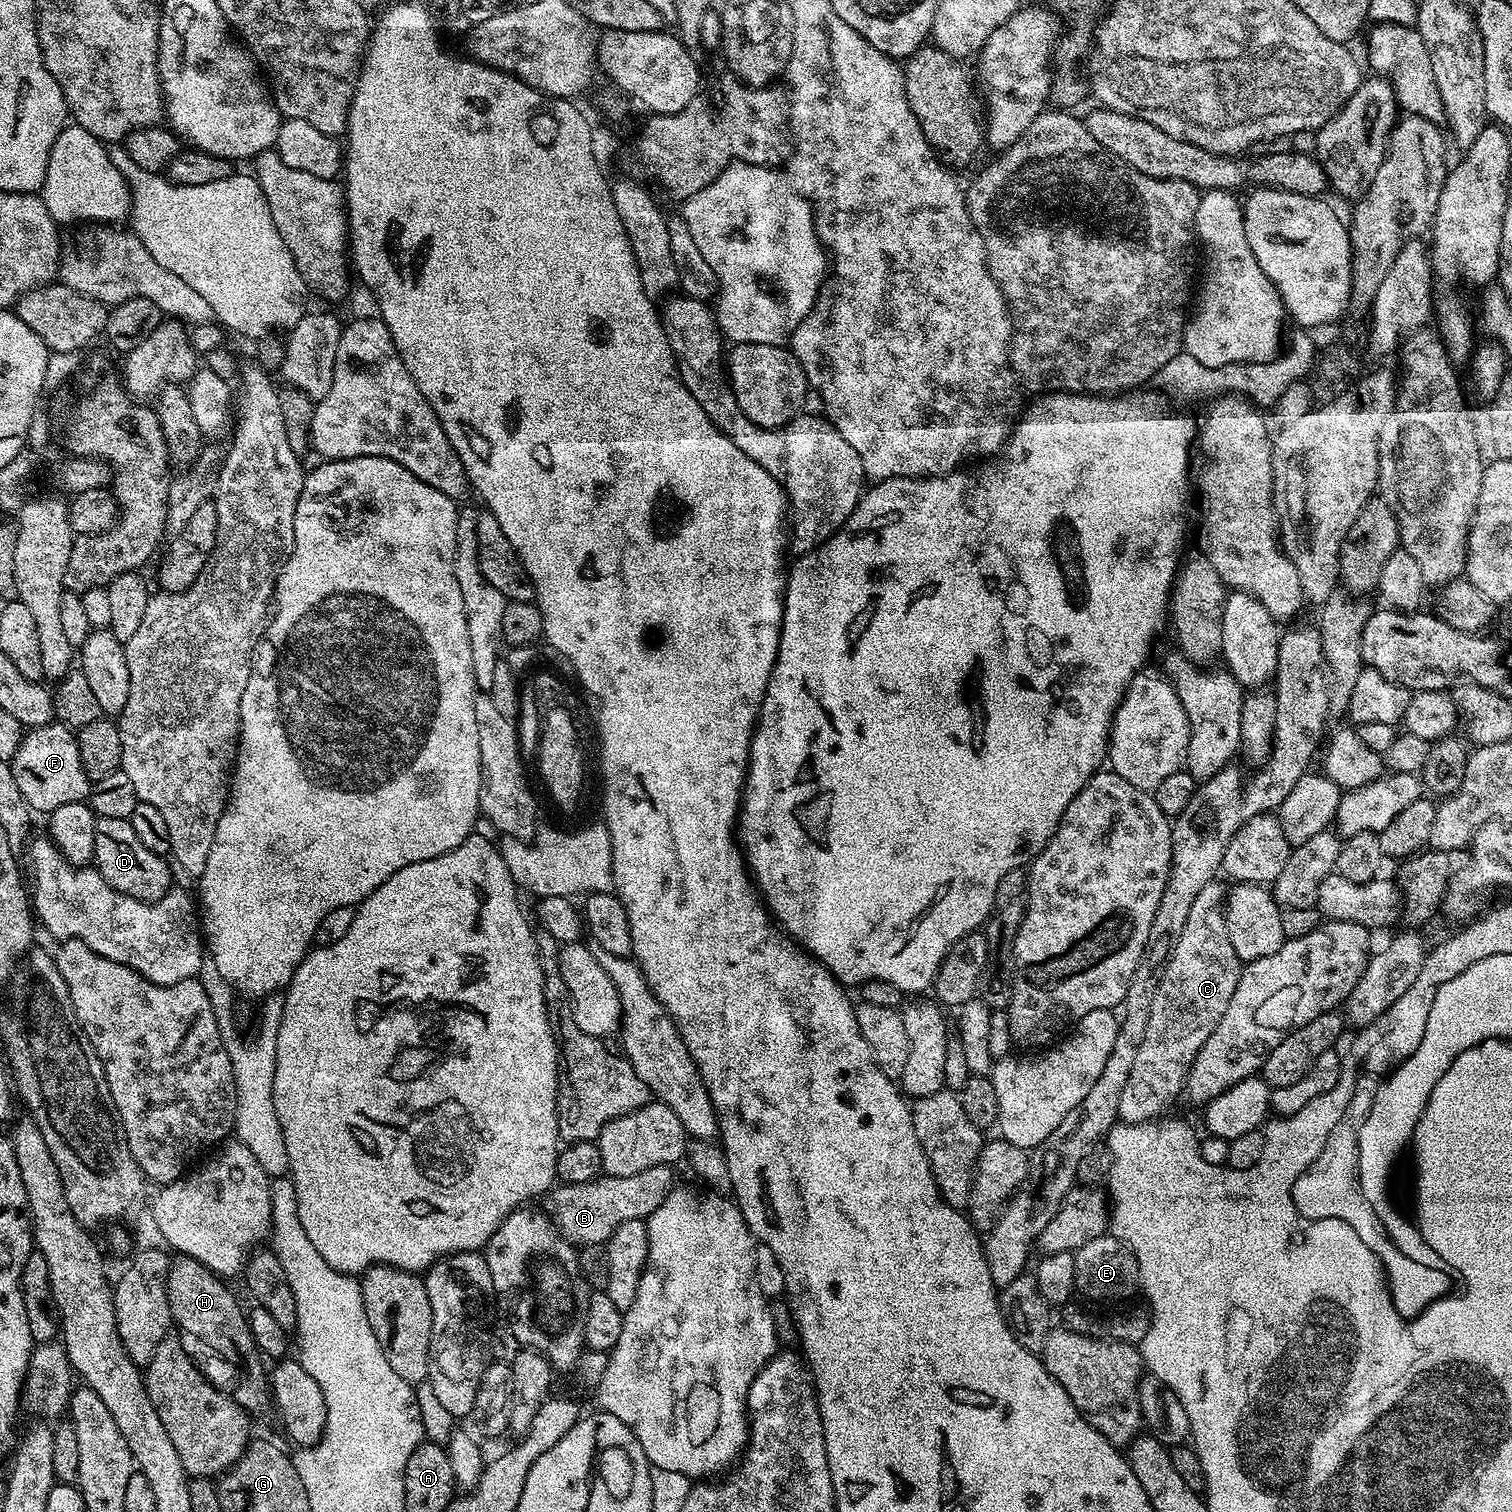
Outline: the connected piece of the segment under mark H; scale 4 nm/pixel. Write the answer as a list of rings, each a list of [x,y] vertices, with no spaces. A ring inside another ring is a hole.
[[[177,1255],[168,1265],[168,1305],[172,1311],[175,1327],[189,1332],[196,1340],[201,1340],[208,1348],[213,1348],[220,1356],[225,1356],[232,1364],[240,1367],[240,1380],[236,1384],[234,1399],[249,1414],[264,1412],[273,1403],[270,1391],[270,1376],[265,1361],[256,1349],[245,1305],[236,1301],[236,1296],[227,1288],[225,1281],[211,1272],[202,1262],[189,1256]]]

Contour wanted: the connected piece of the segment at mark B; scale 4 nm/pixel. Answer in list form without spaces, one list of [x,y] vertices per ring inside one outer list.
[[[663,1164],[654,1166],[650,1170],[642,1170],[642,1174],[630,1174],[629,1176],[601,1174],[590,1182],[560,1184],[547,1193],[548,1208],[546,1207],[546,1212],[549,1217],[554,1218],[554,1223],[559,1228],[561,1236],[570,1241],[573,1246],[581,1246],[580,1244],[604,1246],[614,1234],[614,1230],[618,1230],[618,1226],[622,1226],[622,1222],[647,1221],[648,1215],[654,1210],[658,1210],[660,1203],[667,1198],[669,1192],[673,1191],[672,1172],[673,1169],[669,1165]]]

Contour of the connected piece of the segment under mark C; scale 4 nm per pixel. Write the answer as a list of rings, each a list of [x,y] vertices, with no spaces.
[[[1214,879],[1206,886],[1202,886],[1201,892],[1198,893],[1198,899],[1194,901],[1194,907],[1191,908],[1190,915],[1186,918],[1186,927],[1182,930],[1182,938],[1178,938],[1178,946],[1174,946],[1172,956],[1169,958],[1166,967],[1164,967],[1164,974],[1158,986],[1158,994],[1154,996],[1154,1006],[1150,1012],[1150,1023],[1146,1026],[1146,1038],[1142,1038],[1142,1046],[1138,1046],[1138,1054],[1134,1057],[1134,1067],[1130,1070],[1130,1082],[1126,1082],[1126,1087],[1122,1089],[1122,1098],[1118,1101],[1118,1117],[1123,1123],[1146,1124],[1163,1117],[1167,1113],[1164,1111],[1175,1102],[1176,1095],[1179,1097],[1183,1093],[1184,1083],[1188,1081],[1188,1071],[1192,1069],[1192,1063],[1198,1058],[1198,1052],[1202,1050],[1206,1038],[1210,1038],[1210,1034],[1214,1034],[1218,1022],[1222,1022],[1222,1014],[1226,1014],[1226,1006],[1230,1006],[1230,998],[1234,998],[1234,990],[1238,986],[1242,961],[1238,958],[1238,954],[1234,954],[1234,945],[1230,942],[1230,930],[1226,928],[1226,918],[1224,917],[1226,888],[1225,885],[1222,886],[1220,883],[1219,879]]]

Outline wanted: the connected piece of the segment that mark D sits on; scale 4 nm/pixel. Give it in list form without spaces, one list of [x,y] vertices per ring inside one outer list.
[[[97,816],[94,854],[96,871],[102,874],[102,878],[106,878],[110,886],[114,886],[114,890],[122,894],[130,894],[130,898],[155,902],[161,900],[168,893],[169,888],[173,887],[172,872],[168,869],[169,861],[161,853],[142,846],[142,838],[134,834],[131,820]]]

